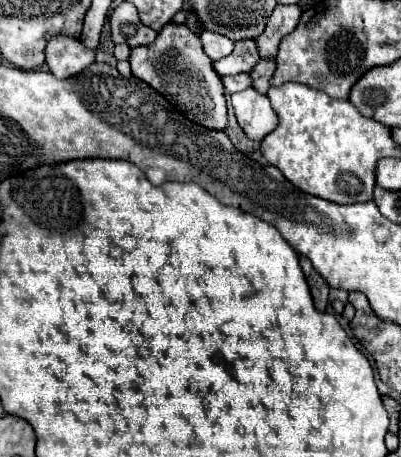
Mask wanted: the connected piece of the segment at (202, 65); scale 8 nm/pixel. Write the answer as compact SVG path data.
M165 24L153 44L131 48L133 76L161 92L179 112L205 128L223 130L227 126L227 106L223 84L211 66L211 58L203 52L199 36L183 24Z

